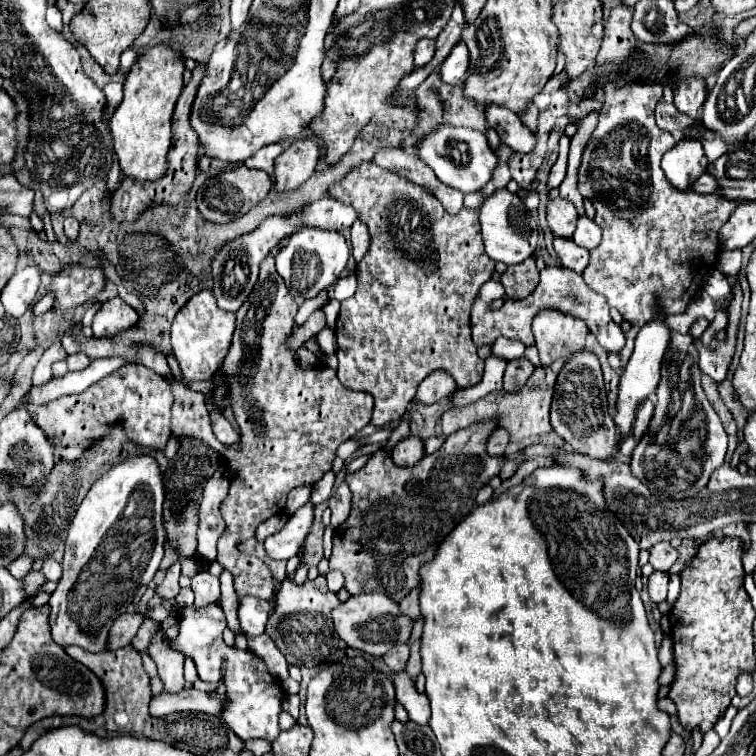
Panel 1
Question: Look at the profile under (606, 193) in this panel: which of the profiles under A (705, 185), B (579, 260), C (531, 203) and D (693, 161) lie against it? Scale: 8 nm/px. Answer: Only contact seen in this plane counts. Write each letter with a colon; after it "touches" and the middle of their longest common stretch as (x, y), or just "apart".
A: touches (703, 193)
B: touches (587, 264)
C: apart
D: touches (665, 174)

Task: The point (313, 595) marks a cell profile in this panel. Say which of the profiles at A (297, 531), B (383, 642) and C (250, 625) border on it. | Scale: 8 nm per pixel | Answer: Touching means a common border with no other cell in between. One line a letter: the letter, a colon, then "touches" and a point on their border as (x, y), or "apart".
A: apart
B: touches (333, 626)
C: touches (267, 620)

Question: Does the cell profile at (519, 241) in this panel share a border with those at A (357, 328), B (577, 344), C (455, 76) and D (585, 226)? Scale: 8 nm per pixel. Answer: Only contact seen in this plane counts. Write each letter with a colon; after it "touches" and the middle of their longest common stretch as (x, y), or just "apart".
A: touches (482, 240)
B: apart
C: apart
D: apart

